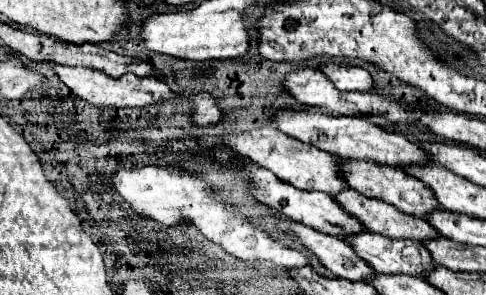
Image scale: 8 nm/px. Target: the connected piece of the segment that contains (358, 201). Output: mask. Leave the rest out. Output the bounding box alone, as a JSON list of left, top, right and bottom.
[334,189,438,241]

